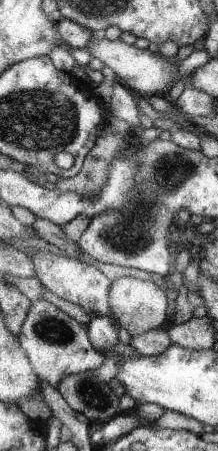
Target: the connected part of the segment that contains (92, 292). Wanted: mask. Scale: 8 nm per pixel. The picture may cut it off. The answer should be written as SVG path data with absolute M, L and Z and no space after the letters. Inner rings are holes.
M35 250L32 259L37 267L37 278L55 296L78 305L91 318L111 316L111 287L114 281L111 281L105 273L75 258L63 257L47 251Z

